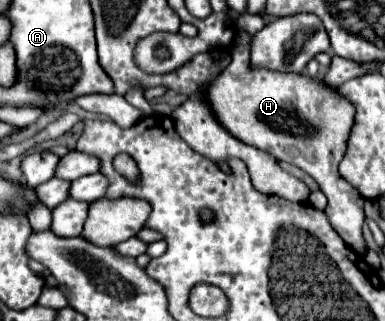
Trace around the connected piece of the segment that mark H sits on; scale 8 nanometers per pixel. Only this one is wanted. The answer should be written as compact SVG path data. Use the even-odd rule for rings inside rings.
M236 28L230 50L232 62L206 90L208 104L218 122L244 144L256 146L280 162L306 170L328 198L328 208L324 212L332 228L356 254L364 256L368 250L362 238L362 224L366 218L364 198L338 174L338 164L346 154L346 142L354 126L354 104L340 96L336 88L316 82L306 74L272 72L268 68L252 66L250 34L240 28Z

